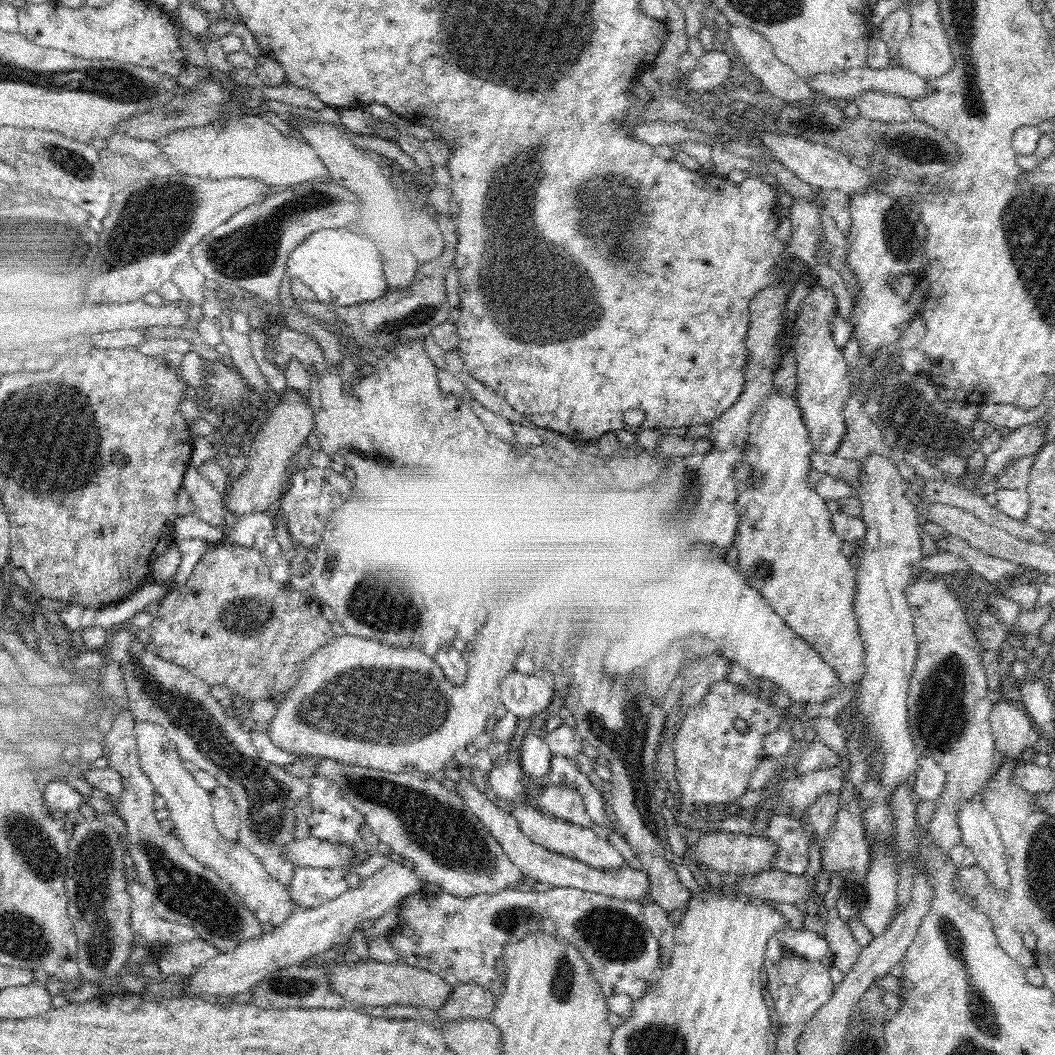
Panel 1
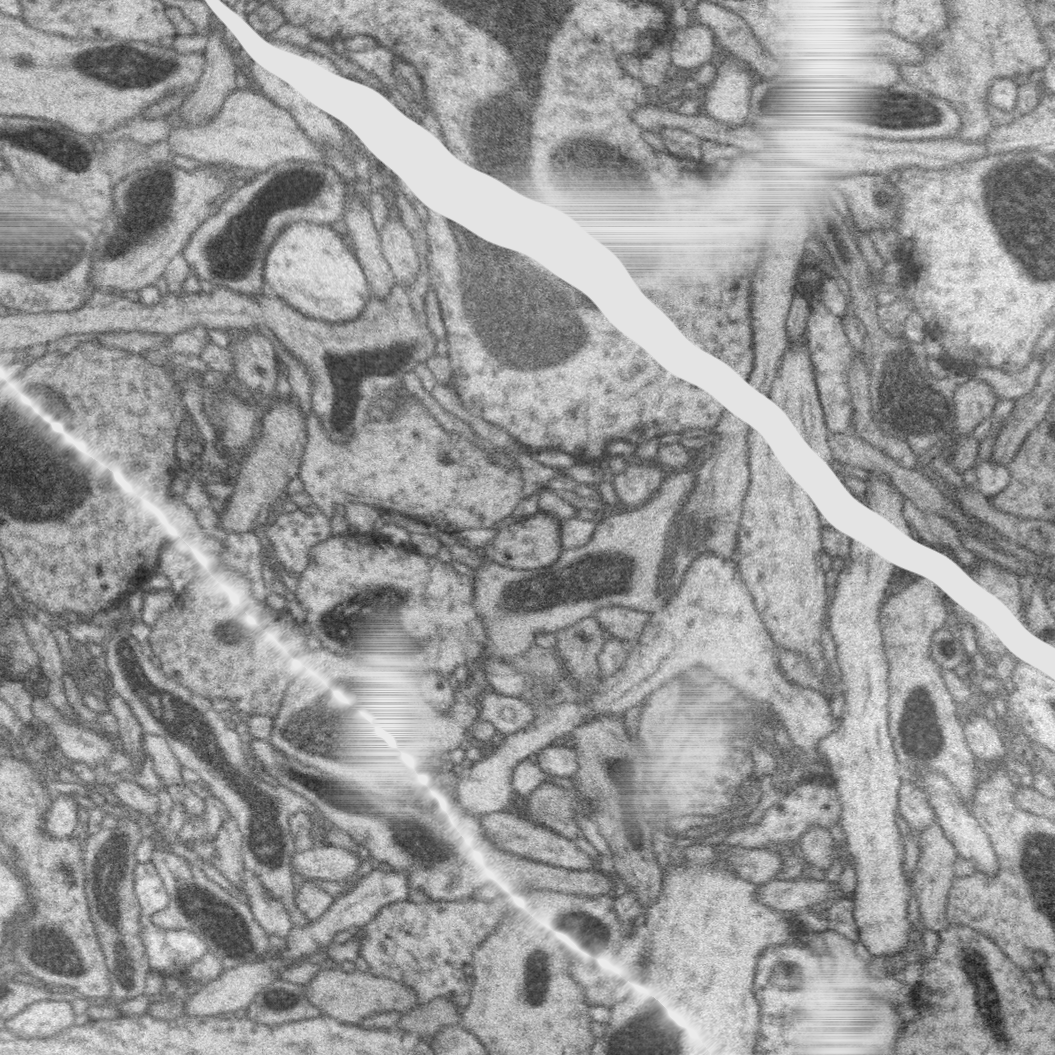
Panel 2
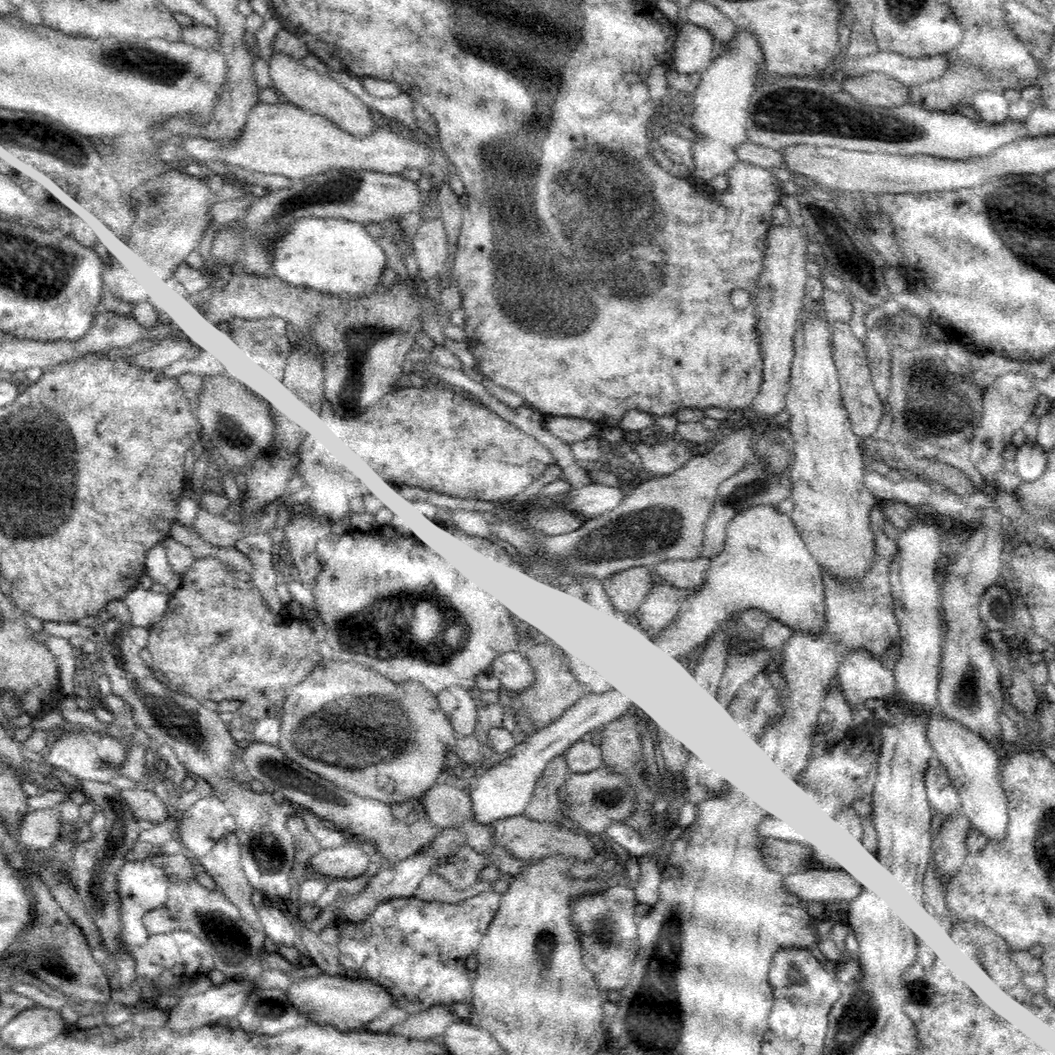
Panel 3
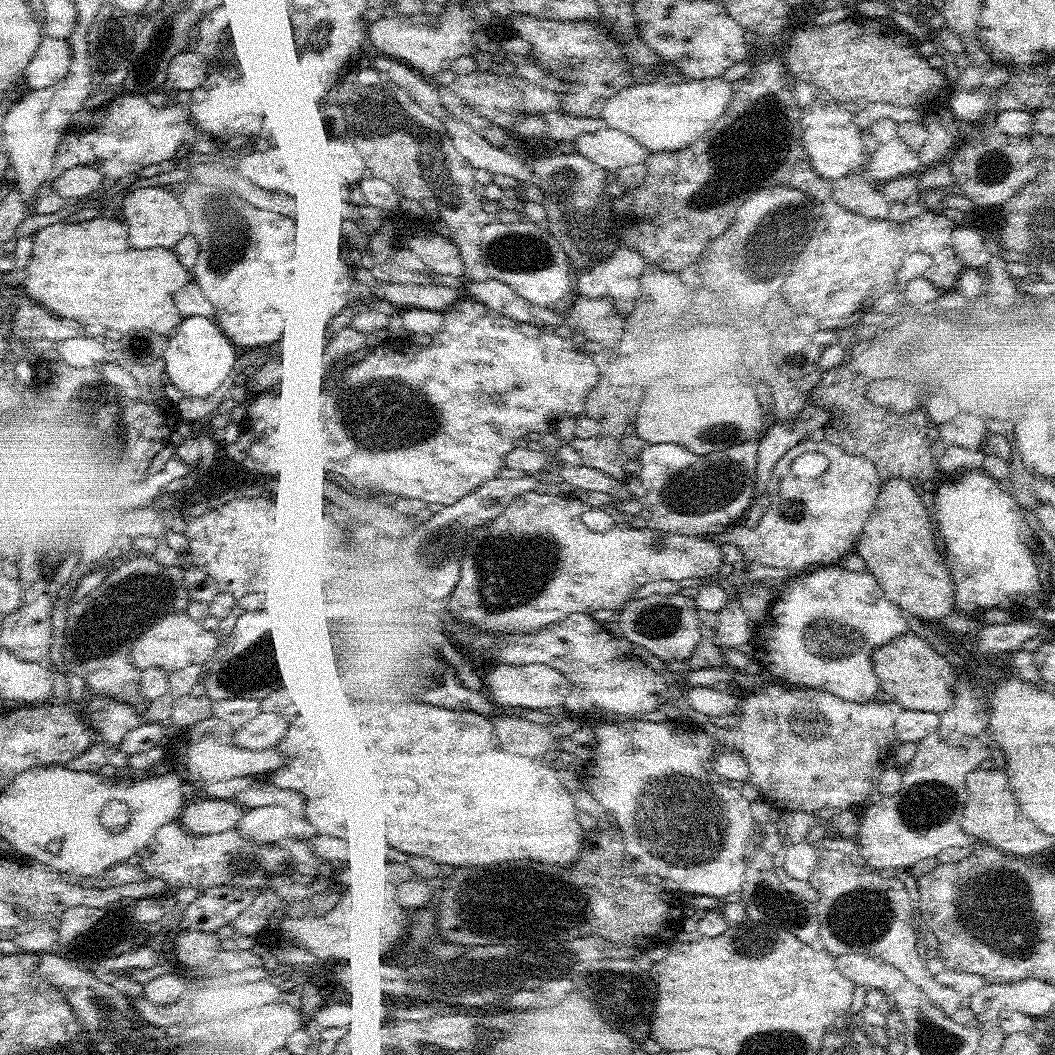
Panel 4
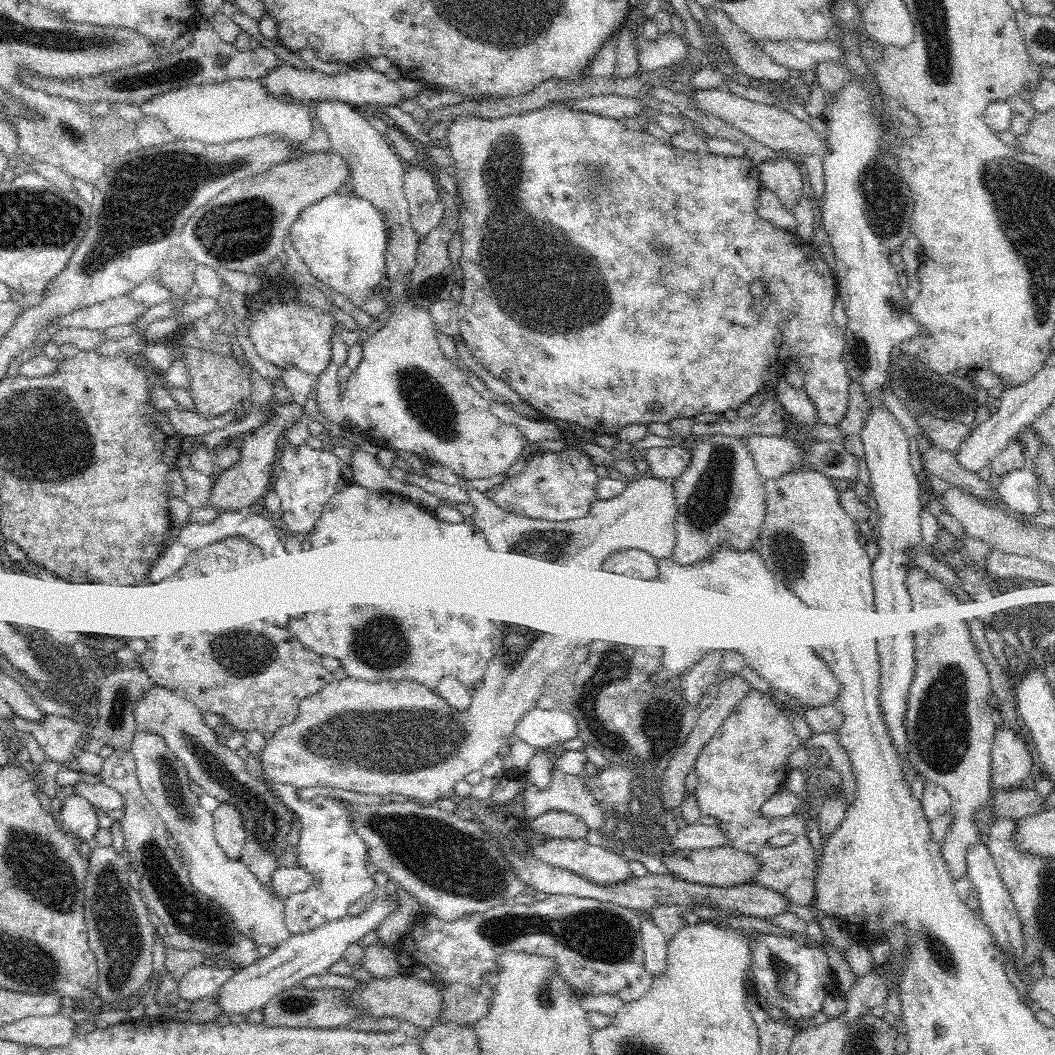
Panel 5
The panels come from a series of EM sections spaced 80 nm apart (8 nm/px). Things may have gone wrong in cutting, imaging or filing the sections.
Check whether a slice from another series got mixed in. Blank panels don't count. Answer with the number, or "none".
4

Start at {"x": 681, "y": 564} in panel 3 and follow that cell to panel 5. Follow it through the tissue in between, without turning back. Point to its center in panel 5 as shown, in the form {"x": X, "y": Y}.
{"x": 635, "y": 566}

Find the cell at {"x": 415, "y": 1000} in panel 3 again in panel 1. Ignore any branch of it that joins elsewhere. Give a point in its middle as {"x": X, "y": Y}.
{"x": 459, "y": 939}

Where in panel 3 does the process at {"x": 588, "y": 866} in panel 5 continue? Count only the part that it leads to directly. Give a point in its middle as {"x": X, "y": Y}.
{"x": 524, "y": 839}

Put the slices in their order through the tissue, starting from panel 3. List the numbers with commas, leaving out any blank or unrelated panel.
3, 2, 1, 5

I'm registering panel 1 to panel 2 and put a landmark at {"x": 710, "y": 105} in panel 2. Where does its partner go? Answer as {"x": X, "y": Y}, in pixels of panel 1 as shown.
{"x": 733, "y": 119}

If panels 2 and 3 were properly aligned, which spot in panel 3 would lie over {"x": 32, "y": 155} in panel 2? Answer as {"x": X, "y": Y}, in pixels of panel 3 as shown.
{"x": 35, "y": 152}

